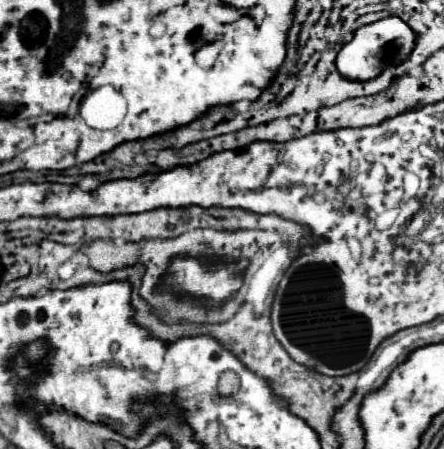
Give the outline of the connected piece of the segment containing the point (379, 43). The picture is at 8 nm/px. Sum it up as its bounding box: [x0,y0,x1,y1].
[337,16,415,80]

